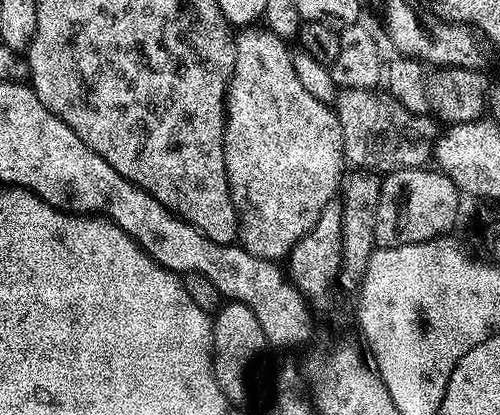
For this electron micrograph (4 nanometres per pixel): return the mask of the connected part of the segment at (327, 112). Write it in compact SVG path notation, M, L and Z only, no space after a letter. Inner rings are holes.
M244 27L235 34L236 58L232 78L228 80L228 96L226 98L226 116L224 119L224 158L226 159L226 175L228 176L228 194L236 208L236 216L240 219L239 244L250 255L265 257L267 261L279 262L287 258L292 252L298 239L318 223L318 215L322 215L322 207L330 203L340 192L340 182L346 172L344 159L344 144L342 143L342 127L338 123L338 115L332 105L323 105L306 87L302 87L298 80L298 71L294 71L292 62L293 50L279 37L274 35L267 27Z

